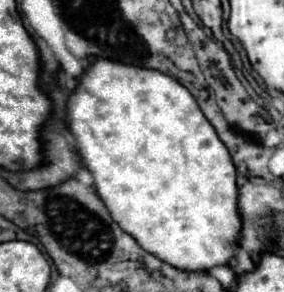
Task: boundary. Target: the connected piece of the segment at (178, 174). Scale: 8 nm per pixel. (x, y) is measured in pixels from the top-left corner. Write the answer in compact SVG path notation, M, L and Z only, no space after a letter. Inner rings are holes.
M95 59L67 107L81 161L91 171L101 201L125 233L133 235L145 251L181 271L209 271L235 259L243 223L237 211L237 169L225 143L181 83L159 71Z

